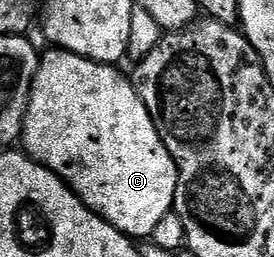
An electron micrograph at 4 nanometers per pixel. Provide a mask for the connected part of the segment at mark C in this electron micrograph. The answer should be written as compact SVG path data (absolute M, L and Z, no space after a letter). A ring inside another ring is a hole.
M53 47L51 50L43 53L40 56L38 70L34 74L34 82L32 83L30 98L28 99L28 109L24 115L22 144L25 144L23 147L26 149L27 155L38 161L39 164L43 164L45 168L50 169L54 175L60 177L90 211L101 216L110 226L114 226L129 238L137 238L136 236L148 238L151 237L154 226L158 226L158 222L162 222L162 218L166 218L173 211L176 203L176 187L180 179L178 178L178 170L174 166L174 158L170 158L170 154L166 150L166 146L162 142L162 138L146 110L142 98L136 93L135 83L129 77L127 80L119 72L120 70L115 64L99 64L96 60L68 52L65 48Z

